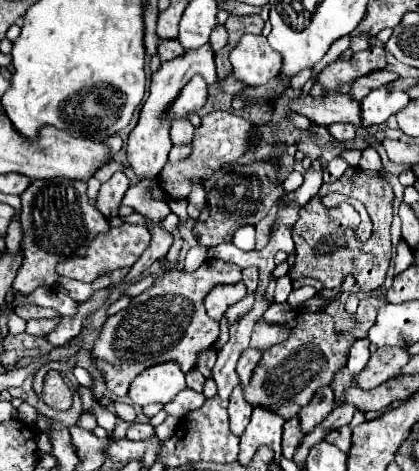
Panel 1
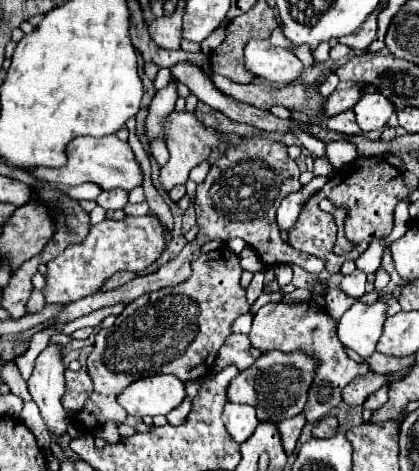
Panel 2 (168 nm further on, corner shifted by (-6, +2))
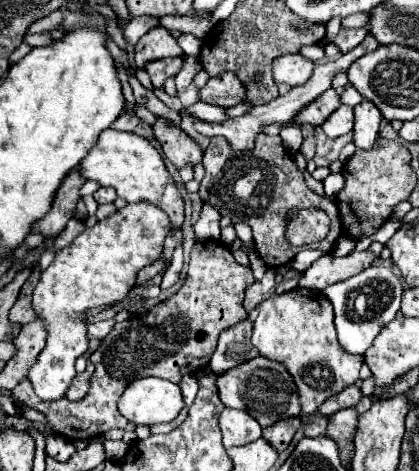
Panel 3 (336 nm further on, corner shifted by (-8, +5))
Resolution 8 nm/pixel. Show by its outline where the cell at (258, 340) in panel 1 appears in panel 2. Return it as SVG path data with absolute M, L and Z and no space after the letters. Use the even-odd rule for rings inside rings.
M314 301L266 303L254 315L250 343L262 353L272 351L272 349L290 353L298 349L312 355L312 359L316 359L318 371L316 371L314 383L310 385L310 395L304 407L304 415L308 423L318 423L324 415L330 413L330 409L338 407L342 401L340 391L358 375L358 363L346 355L342 343L336 337L336 321Z

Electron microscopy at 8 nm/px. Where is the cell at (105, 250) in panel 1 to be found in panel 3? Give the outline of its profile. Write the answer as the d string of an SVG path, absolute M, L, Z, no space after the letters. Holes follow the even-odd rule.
M128 204L126 208L114 212L112 216L96 222L92 228L84 230L70 246L58 250L54 254L54 262L42 272L40 282L34 288L34 298L32 298L32 308L40 318L44 318L46 328L48 328L48 338L46 346L36 358L36 364L32 364L28 372L28 380L32 382L32 388L38 398L52 402L64 398L70 380L76 376L74 362L78 356L82 356L88 348L88 338L86 338L86 320L82 314L92 308L92 306L102 306L102 304L114 304L120 302L128 290L136 284L136 274L144 266L156 262L164 250L164 238L170 234L170 218L160 210L158 206L152 204Z

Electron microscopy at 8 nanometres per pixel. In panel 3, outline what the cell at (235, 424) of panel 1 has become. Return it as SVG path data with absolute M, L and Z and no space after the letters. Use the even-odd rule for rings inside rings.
M224 408L220 414L220 430L224 436L224 446L242 446L250 440L258 440L262 434L260 424L244 410Z

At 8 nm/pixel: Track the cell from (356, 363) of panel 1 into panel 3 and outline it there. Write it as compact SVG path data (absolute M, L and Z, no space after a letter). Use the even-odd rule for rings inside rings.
M370 266L362 274L348 278L344 282L332 284L324 290L326 298L334 306L336 314L336 330L338 330L338 342L346 352L352 354L364 354L374 338L380 334L380 330L394 320L396 312L400 310L400 296L402 296L402 280L394 276L388 268L384 266Z

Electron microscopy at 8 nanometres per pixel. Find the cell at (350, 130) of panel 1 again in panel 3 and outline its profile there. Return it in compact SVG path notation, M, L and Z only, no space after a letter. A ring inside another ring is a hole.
M340 106L336 112L328 116L328 120L322 124L322 130L328 138L338 138L342 134L352 132L354 128L354 112L352 106Z

